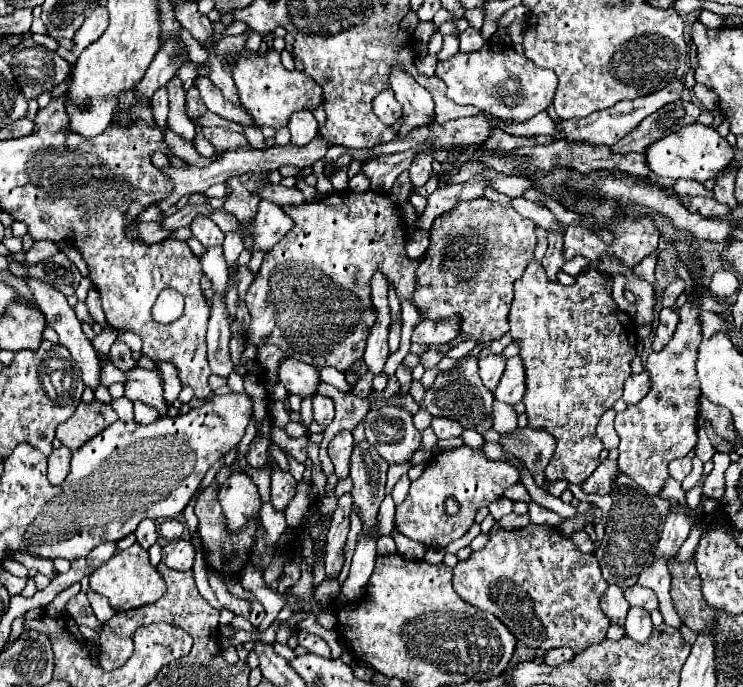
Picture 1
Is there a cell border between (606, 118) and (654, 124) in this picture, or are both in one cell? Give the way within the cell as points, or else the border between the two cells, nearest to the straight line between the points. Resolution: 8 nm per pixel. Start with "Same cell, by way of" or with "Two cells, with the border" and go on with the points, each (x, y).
Two cells, with the border (620, 140), (624, 139), (626, 134), (633, 131), (639, 123), (642, 123), (645, 117), (664, 107)

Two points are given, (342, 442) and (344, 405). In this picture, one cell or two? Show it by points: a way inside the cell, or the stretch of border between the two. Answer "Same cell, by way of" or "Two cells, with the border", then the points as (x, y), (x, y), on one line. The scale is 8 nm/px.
Two cells, with the border (335, 473), (333, 462), (328, 453), (329, 443), (341, 431), (352, 432)

